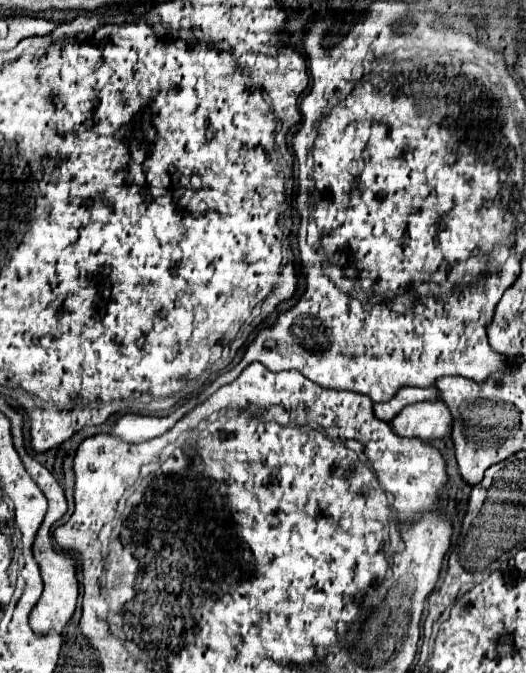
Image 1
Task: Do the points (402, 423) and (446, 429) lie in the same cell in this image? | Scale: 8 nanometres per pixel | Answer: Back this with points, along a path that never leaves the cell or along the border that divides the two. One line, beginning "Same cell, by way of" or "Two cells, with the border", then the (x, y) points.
Same cell, by way of (409, 413), (435, 416)

